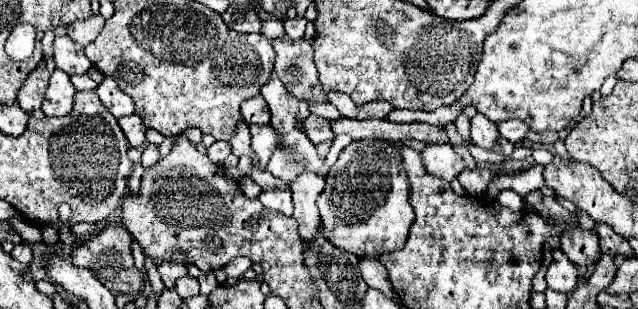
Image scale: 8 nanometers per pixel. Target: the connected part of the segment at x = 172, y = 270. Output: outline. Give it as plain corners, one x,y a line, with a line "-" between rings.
162,263
158,267
158,273
166,285
166,289
174,289
176,281
184,275
188,275
188,269
182,265
182,263

